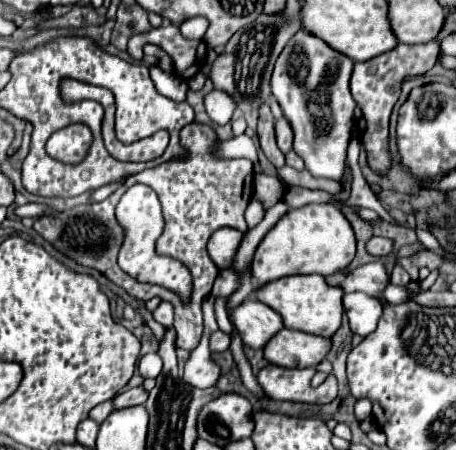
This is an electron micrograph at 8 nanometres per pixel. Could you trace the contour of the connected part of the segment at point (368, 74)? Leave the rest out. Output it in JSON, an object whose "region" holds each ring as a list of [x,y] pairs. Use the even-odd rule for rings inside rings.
{"region":[[[428,41],[426,45],[402,45],[398,43],[396,49],[390,49],[370,61],[364,63],[354,63],[352,79],[350,79],[350,89],[352,97],[356,101],[356,111],[354,111],[354,121],[360,131],[360,143],[366,151],[368,167],[378,173],[386,175],[392,161],[390,161],[390,151],[388,151],[388,119],[392,113],[394,103],[400,97],[400,85],[404,77],[416,77],[428,73],[440,57],[440,43],[438,41]]]}

